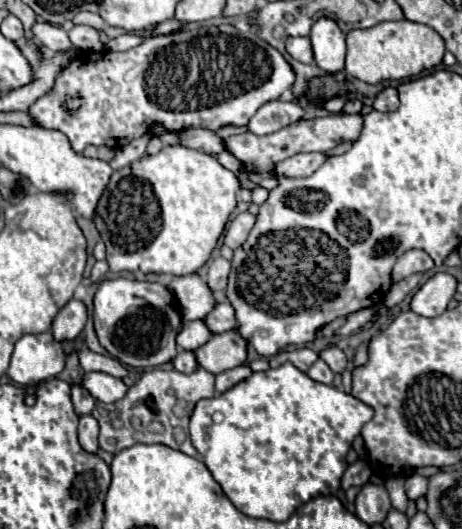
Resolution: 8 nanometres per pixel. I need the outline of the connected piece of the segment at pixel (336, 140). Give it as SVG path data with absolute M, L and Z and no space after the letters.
M330 114L322 118L312 118L312 120L298 120L292 122L278 132L266 134L266 136L256 136L252 132L242 132L228 136L224 140L226 150L234 154L244 166L252 166L254 174L272 174L276 164L292 158L298 152L328 152L330 148L338 146L344 140L356 140L360 136L362 128L362 116L360 114Z

